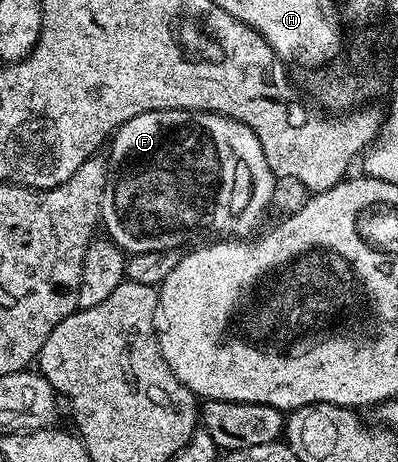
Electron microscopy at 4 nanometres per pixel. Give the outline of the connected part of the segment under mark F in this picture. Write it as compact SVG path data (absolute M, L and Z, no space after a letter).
M167 109L139 113L114 134L107 152L107 178L101 198L101 222L104 234L130 256L181 247L184 239L200 227L213 226L213 215L221 203L237 199L241 183L249 183L249 195L275 195L278 180L267 165L259 137L239 121L210 111Z

